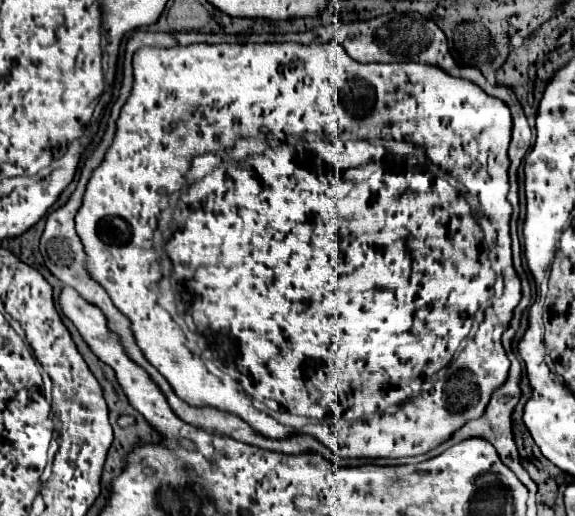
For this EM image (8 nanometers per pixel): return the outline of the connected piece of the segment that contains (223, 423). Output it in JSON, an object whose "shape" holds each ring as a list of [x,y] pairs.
{"shape":[[[147,370],[151,374],[151,378],[157,382],[157,386],[161,386],[161,390],[165,392],[167,396],[167,402],[169,406],[173,406],[173,412],[179,414],[181,420],[193,424],[193,426],[199,426],[199,428],[205,428],[209,432],[217,432],[217,434],[227,434],[231,438],[237,438],[245,444],[251,444],[251,446],[261,446],[261,434],[257,434],[253,428],[247,426],[245,420],[241,420],[239,416],[231,414],[231,412],[223,412],[223,410],[217,410],[213,406],[201,406],[201,408],[195,408],[195,406],[189,406],[187,402],[183,402],[170,386],[169,382],[161,376],[159,370]]]}

